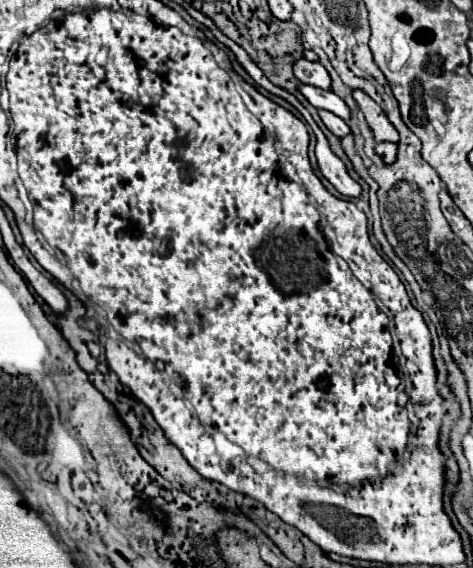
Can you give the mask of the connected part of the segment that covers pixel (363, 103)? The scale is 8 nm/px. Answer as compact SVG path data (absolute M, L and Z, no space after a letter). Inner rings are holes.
M356 89L352 91L356 103L358 103L358 109L364 113L366 117L366 123L368 127L372 129L374 133L374 139L380 143L380 141L390 141L390 143L398 143L398 131L392 127L392 123L386 119L384 111L378 107L376 101L372 101L364 91Z

